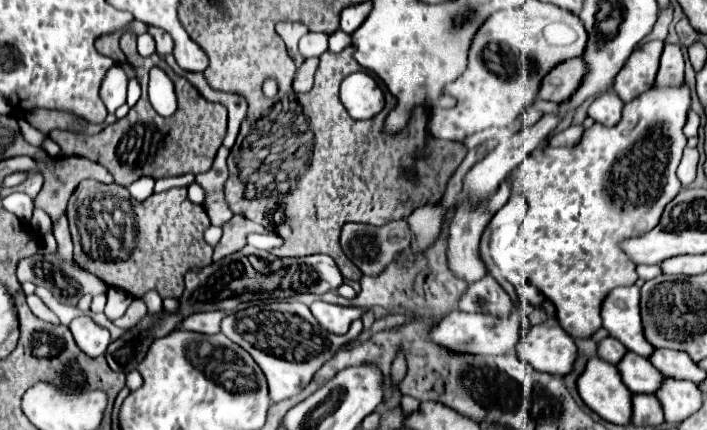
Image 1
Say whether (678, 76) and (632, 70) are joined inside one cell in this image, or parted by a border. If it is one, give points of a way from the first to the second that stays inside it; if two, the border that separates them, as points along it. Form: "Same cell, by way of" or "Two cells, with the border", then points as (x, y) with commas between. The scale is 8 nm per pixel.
Two cells, with the border (655, 87), (657, 71), (660, 67), (661, 55), (665, 43)

